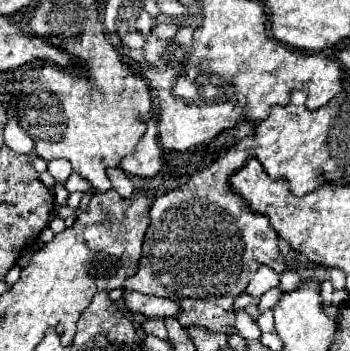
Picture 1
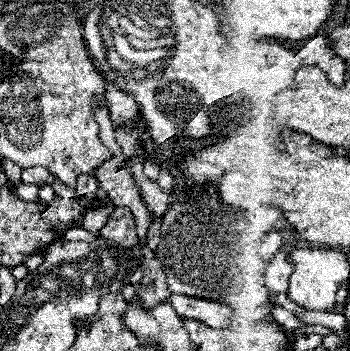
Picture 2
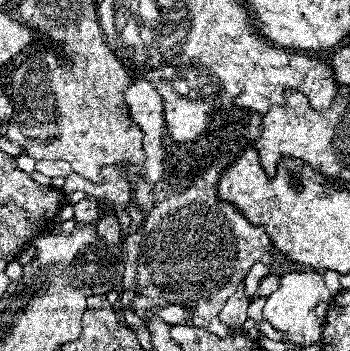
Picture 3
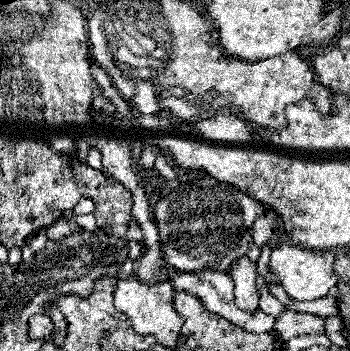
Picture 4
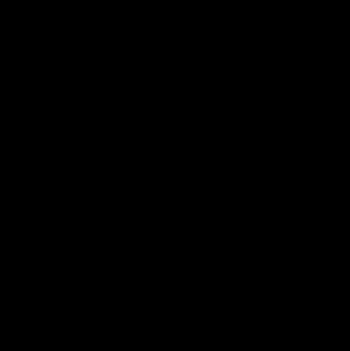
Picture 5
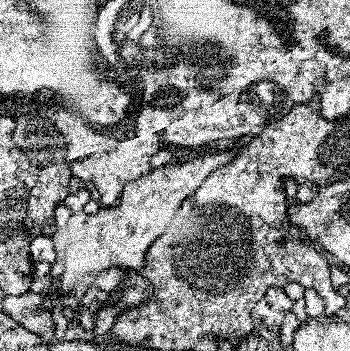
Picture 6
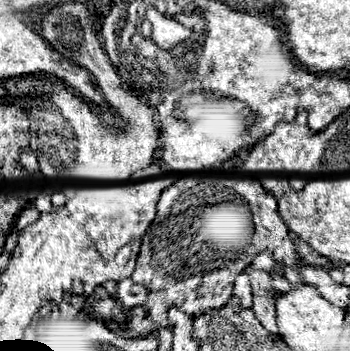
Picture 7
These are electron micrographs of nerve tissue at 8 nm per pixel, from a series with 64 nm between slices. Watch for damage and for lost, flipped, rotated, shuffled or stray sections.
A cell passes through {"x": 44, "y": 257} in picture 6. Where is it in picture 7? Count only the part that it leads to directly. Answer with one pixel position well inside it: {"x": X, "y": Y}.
{"x": 30, "y": 214}

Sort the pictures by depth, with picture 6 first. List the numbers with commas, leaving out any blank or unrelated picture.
6, 7, 1, 3, 2, 4

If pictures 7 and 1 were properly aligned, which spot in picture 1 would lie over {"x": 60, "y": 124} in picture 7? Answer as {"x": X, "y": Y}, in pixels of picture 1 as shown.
{"x": 53, "y": 110}

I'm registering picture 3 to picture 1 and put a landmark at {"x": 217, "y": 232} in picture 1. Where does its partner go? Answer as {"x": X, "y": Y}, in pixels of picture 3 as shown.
{"x": 216, "y": 236}

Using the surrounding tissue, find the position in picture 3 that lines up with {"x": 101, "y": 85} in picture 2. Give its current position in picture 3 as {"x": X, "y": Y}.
{"x": 117, "y": 70}

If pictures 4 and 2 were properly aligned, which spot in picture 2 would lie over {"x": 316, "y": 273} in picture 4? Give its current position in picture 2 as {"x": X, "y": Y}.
{"x": 321, "y": 275}

